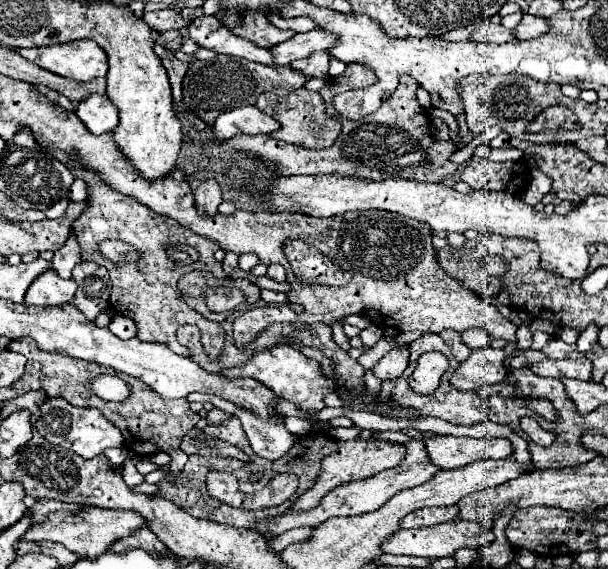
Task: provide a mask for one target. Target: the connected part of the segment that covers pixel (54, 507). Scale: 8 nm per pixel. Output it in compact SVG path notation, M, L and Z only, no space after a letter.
M39 498L27 512L33 510L33 526L35 526L35 524L39 524L39 522L45 522L51 512L57 512L57 510L79 512L81 508L85 508L85 506L79 506L79 504L63 504L63 502L51 500L51 498Z

